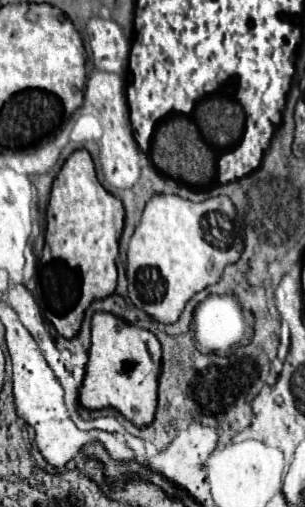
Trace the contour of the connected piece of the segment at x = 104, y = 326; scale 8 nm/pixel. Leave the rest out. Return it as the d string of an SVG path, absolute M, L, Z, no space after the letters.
M97 312L91 326L89 362L85 368L85 380L79 392L79 400L89 410L115 408L135 426L149 426L157 408L157 380L161 372L161 344L149 330L127 324L125 320Z

